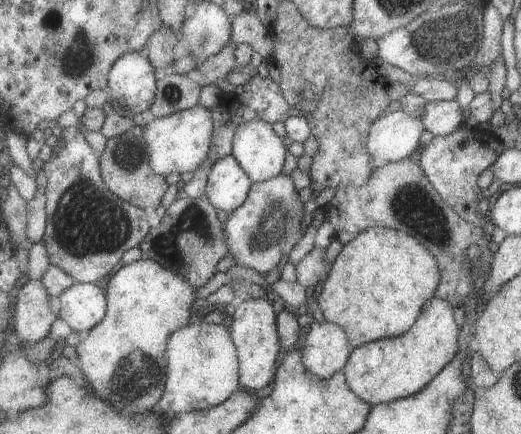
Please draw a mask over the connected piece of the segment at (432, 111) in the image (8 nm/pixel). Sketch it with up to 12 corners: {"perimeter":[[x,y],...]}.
{"perimeter":[[455,100],[426,101],[425,130],[445,136],[466,122]]}

